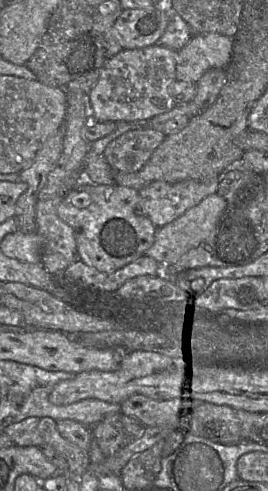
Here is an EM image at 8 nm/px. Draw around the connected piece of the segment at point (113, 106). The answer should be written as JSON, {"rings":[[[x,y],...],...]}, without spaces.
{"rings":[[[164,46],[122,50],[100,69],[99,80],[89,95],[91,115],[98,122],[150,119],[175,106],[169,87],[176,80],[177,51]]]}

